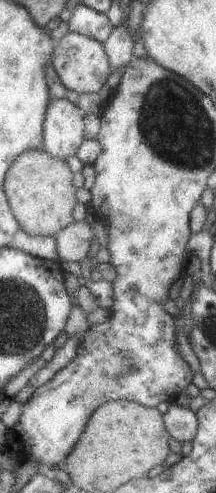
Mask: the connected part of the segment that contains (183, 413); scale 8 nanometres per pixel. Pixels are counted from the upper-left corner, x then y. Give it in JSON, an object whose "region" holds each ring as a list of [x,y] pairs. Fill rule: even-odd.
{"region":[[[174,403],[163,414],[163,423],[171,439],[181,441],[182,444],[186,441],[191,442],[198,431],[197,415],[189,407]]]}

